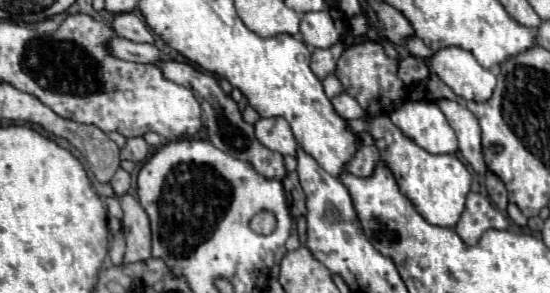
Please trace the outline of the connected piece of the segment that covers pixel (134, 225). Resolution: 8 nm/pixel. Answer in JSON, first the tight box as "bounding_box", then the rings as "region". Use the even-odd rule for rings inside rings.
{"bounding_box":[120,195,150,263],"region":[[[132,195],[120,199],[124,211],[124,235],[126,235],[126,253],[124,263],[138,263],[150,259],[150,223],[148,215]]]}

